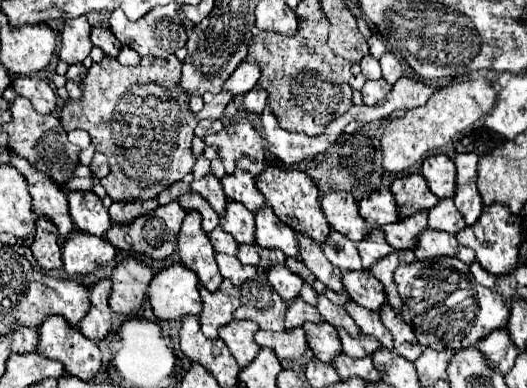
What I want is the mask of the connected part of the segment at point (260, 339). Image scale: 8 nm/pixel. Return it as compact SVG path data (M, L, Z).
M303 327L285 329L281 333L259 329L255 333L255 343L261 347L271 347L279 359L289 359L289 361L299 359L303 355L303 351L307 349L307 339L305 339Z

